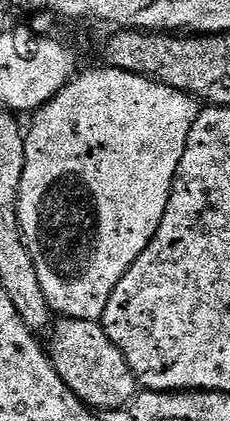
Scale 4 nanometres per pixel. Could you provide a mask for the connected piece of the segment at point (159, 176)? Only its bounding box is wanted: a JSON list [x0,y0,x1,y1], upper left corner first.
[18,66,200,321]

